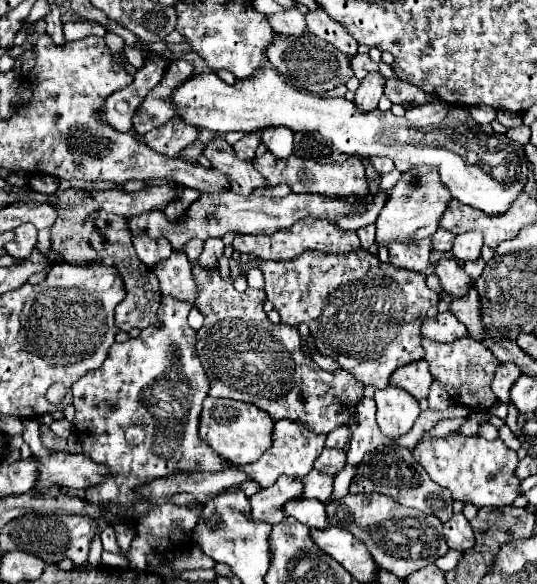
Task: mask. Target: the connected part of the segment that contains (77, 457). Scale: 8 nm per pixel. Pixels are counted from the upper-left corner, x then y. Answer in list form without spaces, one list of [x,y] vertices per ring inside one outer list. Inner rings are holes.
[[[24,420],[24,442],[30,446],[32,456],[38,458],[38,486],[34,486],[34,494],[44,494],[50,486],[68,488],[68,490],[84,490],[90,486],[96,486],[102,482],[102,478],[108,474],[106,466],[100,466],[96,462],[90,462],[84,454],[66,454],[66,452],[48,452],[48,448],[42,444],[38,434],[38,420]]]

